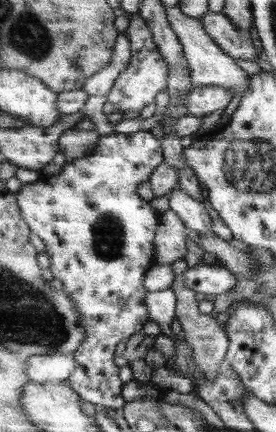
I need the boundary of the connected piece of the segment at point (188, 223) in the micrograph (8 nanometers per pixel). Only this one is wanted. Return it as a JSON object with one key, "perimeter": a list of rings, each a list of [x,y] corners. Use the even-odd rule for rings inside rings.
{"perimeter":[[[181,186],[177,187],[175,191],[171,191],[170,197],[171,210],[177,212],[186,227],[193,229],[198,234],[211,231],[213,220],[211,220],[209,210],[202,202],[187,195]]]}

